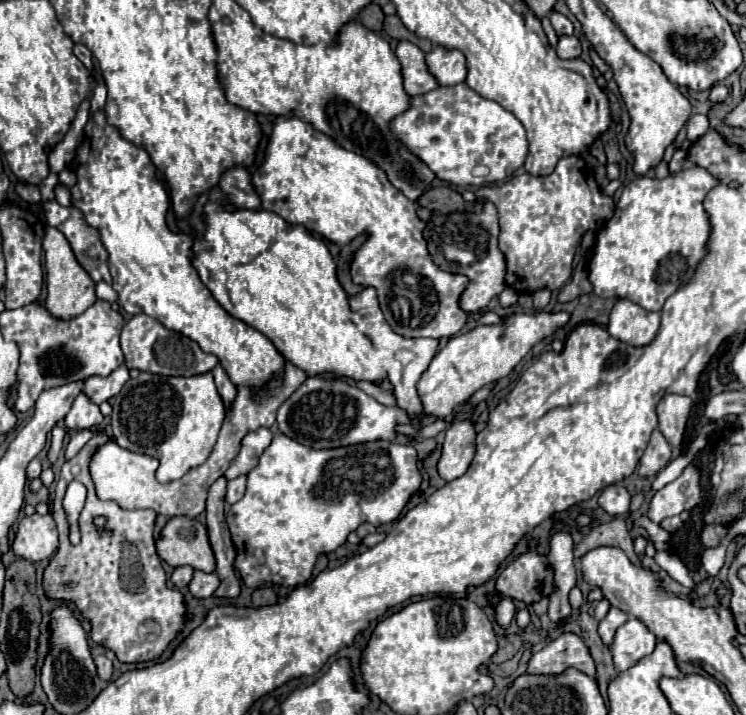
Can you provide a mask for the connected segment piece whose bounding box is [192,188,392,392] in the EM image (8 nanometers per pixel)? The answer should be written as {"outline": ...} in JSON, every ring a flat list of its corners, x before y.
{"outline":[[214,188,210,192,210,202,204,208,208,228,204,230,202,240,194,240,196,258,192,260,202,282,218,300,218,304,234,318,268,336,284,360,298,366,300,370,306,370,308,376,368,380,378,384,382,390,392,392,390,382,386,382,386,370,382,364,370,364,370,338,366,338,350,320,352,310,348,296,336,278,336,264,326,244,320,238,308,234,302,226,290,226,278,214,268,210,224,212,222,200,224,198,220,188]]}

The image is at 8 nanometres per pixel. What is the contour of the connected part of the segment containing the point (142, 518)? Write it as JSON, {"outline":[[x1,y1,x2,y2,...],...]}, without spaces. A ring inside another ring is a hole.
{"outline":[[100,434,96,438,92,438,72,460,64,462,60,478,56,482,56,492,54,492,54,522,58,526,60,532,60,546,56,550,56,554,50,558,48,566,44,568,44,592,50,600,58,600,62,604,68,606,76,606,80,610,80,614,84,616,84,620,90,622,90,638,94,644,104,646,108,650,112,650,116,654,116,658,124,664,138,664,138,662,150,662,160,658,166,648,170,646,170,642,184,630,186,626,186,604,184,604,184,594,178,588,170,588,168,586,168,578,166,572,162,568,162,562,156,554,154,548,154,520,156,520,156,512,154,510,124,510,120,508,116,502,100,502,96,492,94,492,94,482,90,478,88,472,88,462,92,452,104,444,108,440,106,434],[70,480,80,480,86,488,88,488,88,498,84,504,84,510,80,512,78,518,78,526,80,526,80,534,82,540,78,546,70,546,68,544,68,528,66,528,66,516,62,510,62,498,64,498,64,490,68,486],[94,516,106,516,108,518,108,530,104,534,94,532,92,526,92,518]]}

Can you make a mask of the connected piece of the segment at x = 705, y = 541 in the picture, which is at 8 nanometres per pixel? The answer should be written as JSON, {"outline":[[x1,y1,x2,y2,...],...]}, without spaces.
{"outline":[[706,525,701,534,701,541,705,548,714,548,719,545,722,538,727,534,728,528,723,525]]}

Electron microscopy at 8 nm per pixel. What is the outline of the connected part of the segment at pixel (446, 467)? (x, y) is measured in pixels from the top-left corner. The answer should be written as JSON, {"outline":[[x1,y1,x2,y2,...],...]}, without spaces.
{"outline":[[454,420,446,430,446,440,438,460,438,474,442,480,452,482,460,478,474,458,474,426,468,420]]}

